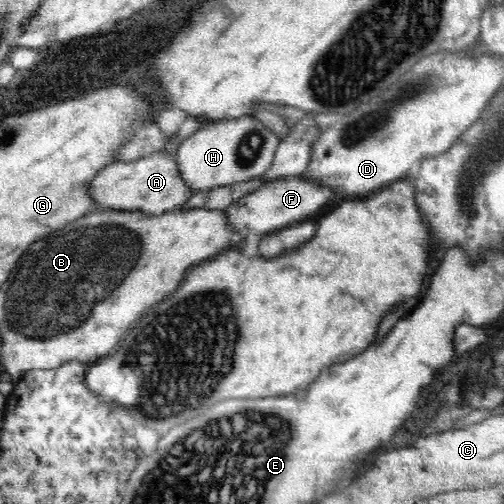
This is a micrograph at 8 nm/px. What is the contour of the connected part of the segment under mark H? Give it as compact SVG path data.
M252 115L208 123L187 137L174 156L178 171L192 192L227 187L264 175L282 140Z

